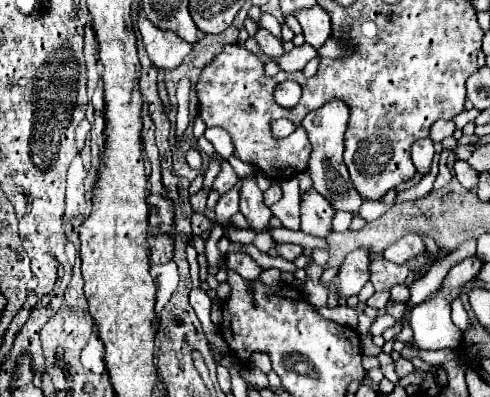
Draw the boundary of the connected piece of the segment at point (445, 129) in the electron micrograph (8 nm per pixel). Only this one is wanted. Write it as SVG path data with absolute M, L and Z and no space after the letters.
M438 120L430 128L430 140L432 142L442 142L446 136L452 136L454 130L456 130L456 126L454 126L452 120Z

